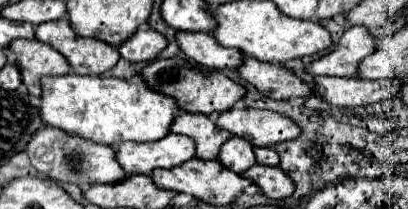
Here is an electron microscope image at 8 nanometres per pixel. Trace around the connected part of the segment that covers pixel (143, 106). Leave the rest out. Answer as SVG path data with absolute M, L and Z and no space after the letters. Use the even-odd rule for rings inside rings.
M65 74L43 78L41 84L43 96L39 110L45 124L111 146L127 140L133 142L161 140L171 132L173 118L179 112L179 104L175 98L151 90L143 80L129 82L111 76L101 78L101 76Z

